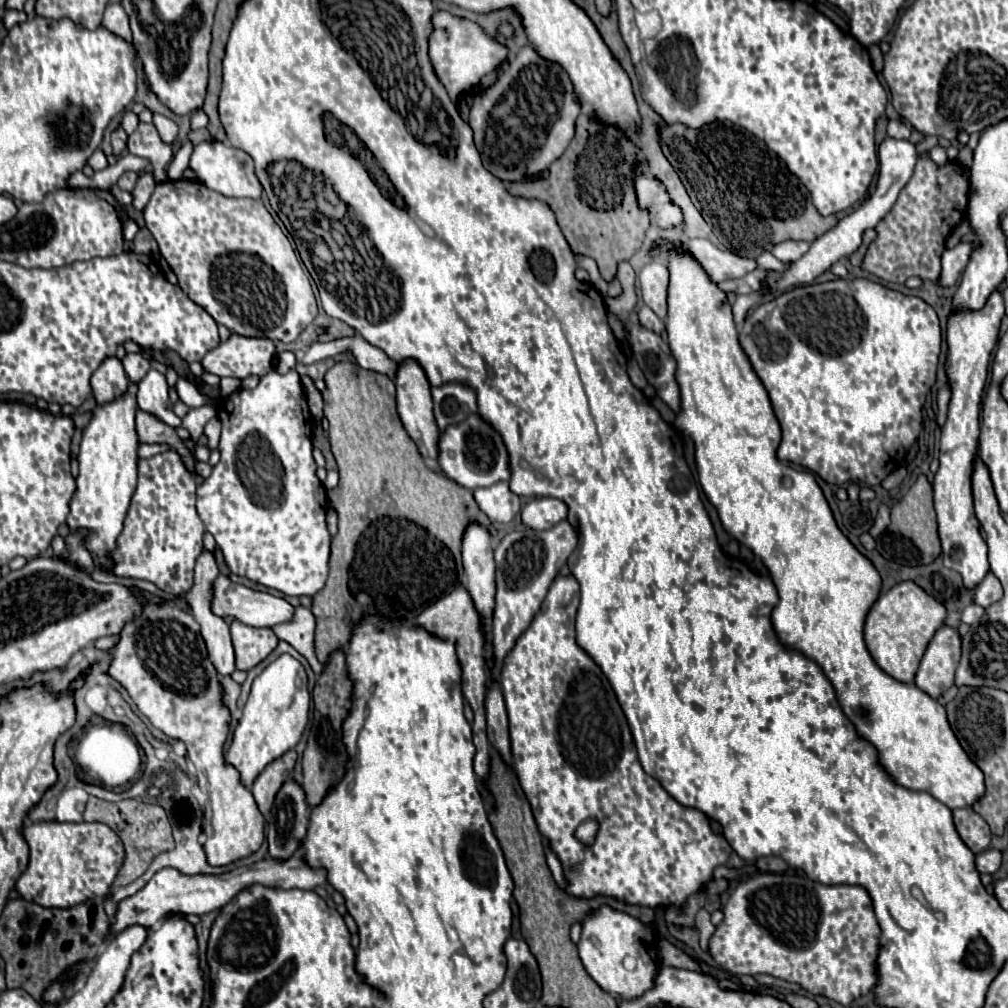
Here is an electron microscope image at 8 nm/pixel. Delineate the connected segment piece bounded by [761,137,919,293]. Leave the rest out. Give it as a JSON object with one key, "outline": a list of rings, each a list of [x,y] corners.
{"outline":[[[887,137],[881,145],[879,145],[879,177],[877,177],[877,185],[875,185],[875,191],[867,197],[867,201],[863,201],[857,209],[853,209],[849,215],[845,215],[833,229],[829,229],[825,235],[821,235],[819,239],[815,239],[809,247],[809,251],[789,263],[789,267],[785,271],[767,271],[765,273],[765,279],[761,283],[761,287],[769,287],[771,293],[777,293],[777,291],[785,291],[793,285],[803,285],[803,283],[811,283],[813,279],[817,279],[819,275],[827,273],[833,263],[837,263],[839,259],[847,259],[851,253],[855,253],[859,247],[861,247],[861,241],[863,241],[863,233],[867,229],[873,229],[877,227],[877,223],[893,209],[901,189],[909,183],[911,175],[913,175],[913,169],[915,169],[915,163],[917,163],[919,155],[917,155],[917,149],[911,141],[903,141],[903,139],[891,139]]]}

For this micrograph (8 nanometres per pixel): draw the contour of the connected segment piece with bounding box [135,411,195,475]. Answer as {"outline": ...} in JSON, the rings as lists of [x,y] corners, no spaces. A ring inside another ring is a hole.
{"outline":[[[137,411],[135,425],[137,425],[137,435],[139,435],[141,443],[167,443],[167,445],[173,445],[173,449],[181,455],[183,465],[191,471],[191,475],[195,475],[195,459],[193,459],[191,451],[187,449],[187,445],[179,439],[179,435],[175,433],[173,427],[165,425],[161,419],[157,419],[155,415],[145,413],[145,411]]]}

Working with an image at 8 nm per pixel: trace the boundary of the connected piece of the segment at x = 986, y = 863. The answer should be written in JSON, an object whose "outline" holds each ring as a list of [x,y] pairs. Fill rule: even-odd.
{"outline":[[[985,849],[977,855],[979,873],[995,873],[1001,865],[1001,853],[997,849]]]}

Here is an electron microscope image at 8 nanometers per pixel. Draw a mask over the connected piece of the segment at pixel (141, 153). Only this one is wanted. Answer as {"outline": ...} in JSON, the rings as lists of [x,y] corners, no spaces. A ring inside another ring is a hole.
{"outline":[[[139,123],[139,127],[129,135],[129,151],[137,157],[145,157],[151,161],[156,183],[169,179],[167,165],[173,159],[173,151],[167,143],[161,141],[153,123]]]}

